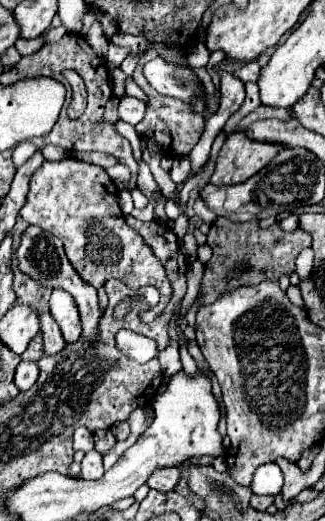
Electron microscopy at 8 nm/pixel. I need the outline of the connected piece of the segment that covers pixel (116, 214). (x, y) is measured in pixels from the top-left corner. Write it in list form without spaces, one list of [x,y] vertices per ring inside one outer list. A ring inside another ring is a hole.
[[[81,160],[43,162],[43,166],[31,176],[27,202],[21,208],[21,218],[27,224],[35,224],[53,236],[57,236],[67,252],[69,262],[77,274],[93,288],[105,286],[109,278],[117,278],[131,290],[141,286],[155,286],[161,292],[161,300],[155,308],[139,312],[141,322],[151,324],[167,306],[171,298],[171,284],[163,270],[163,264],[155,260],[153,252],[143,244],[141,236],[125,224],[119,208],[119,190],[101,166]]]

